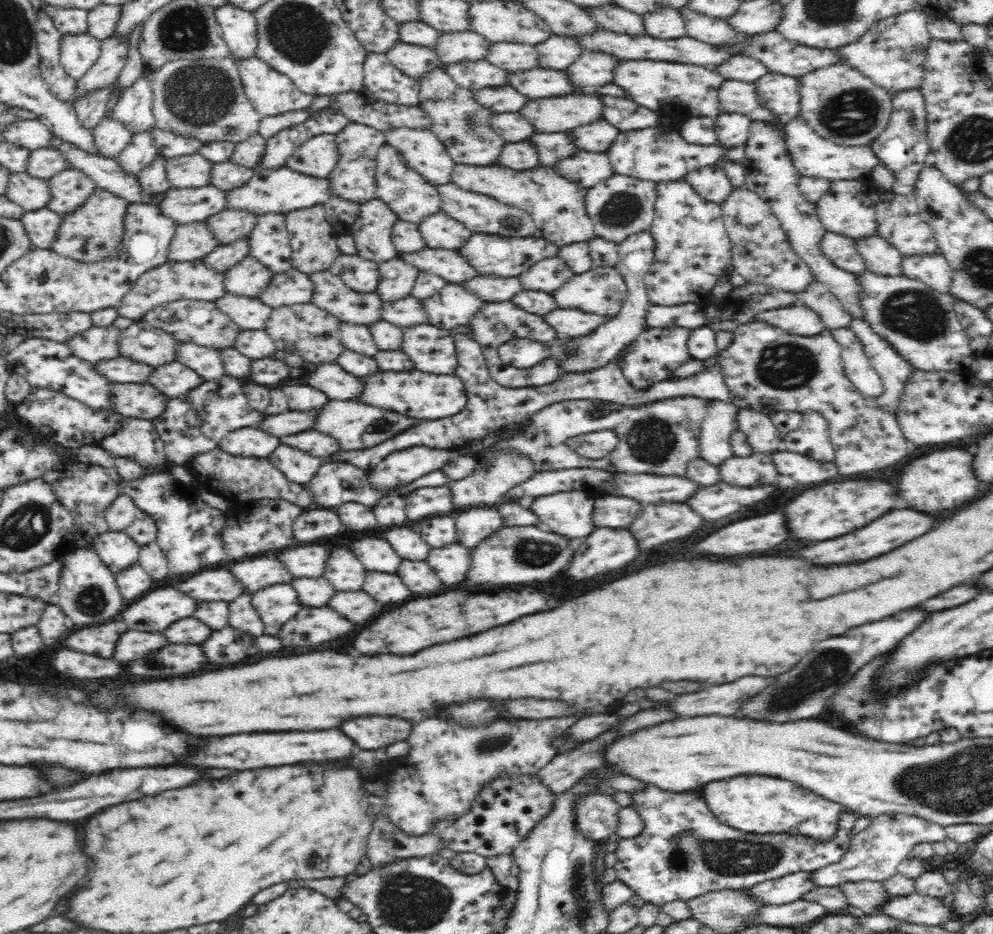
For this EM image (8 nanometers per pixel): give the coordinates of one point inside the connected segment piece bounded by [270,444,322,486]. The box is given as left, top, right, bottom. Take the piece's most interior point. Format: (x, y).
(299, 467)

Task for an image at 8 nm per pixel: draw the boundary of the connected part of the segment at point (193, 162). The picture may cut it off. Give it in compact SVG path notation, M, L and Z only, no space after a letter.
M200 153L166 157L166 177L173 188L203 188L210 185L213 163Z

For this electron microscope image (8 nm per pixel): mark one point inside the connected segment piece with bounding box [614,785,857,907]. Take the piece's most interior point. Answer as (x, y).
(684, 852)

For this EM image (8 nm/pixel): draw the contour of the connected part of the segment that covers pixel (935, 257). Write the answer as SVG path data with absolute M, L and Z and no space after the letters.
M942 254L908 255L901 260L902 274L921 280L940 293L950 293L952 267Z

